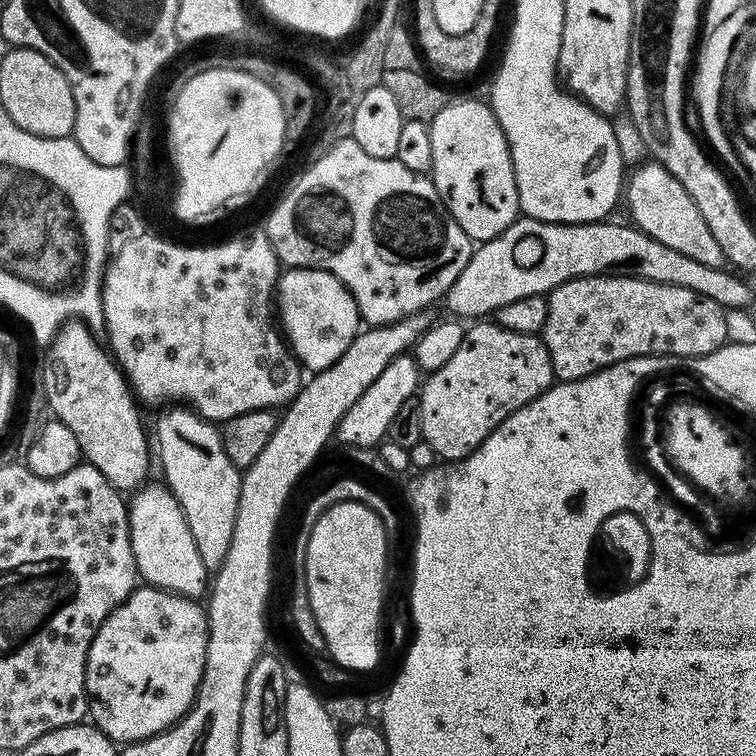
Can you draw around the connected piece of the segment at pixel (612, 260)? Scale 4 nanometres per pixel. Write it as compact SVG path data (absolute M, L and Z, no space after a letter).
M517 218L502 234L479 245L476 252L478 258L466 262L462 274L458 274L447 290L446 301L453 312L449 313L456 318L484 318L506 306L506 302L514 302L530 294L545 295L562 286L562 282L579 276L605 274L638 276L641 280L682 286L686 290L694 290L694 294L702 294L718 302L726 310L748 310L753 307L754 289L747 279L739 280L735 271L724 266L706 266L706 262L686 258L686 254L670 250L670 246L662 246L662 242L650 238L631 223L608 223L612 222L551 224Z

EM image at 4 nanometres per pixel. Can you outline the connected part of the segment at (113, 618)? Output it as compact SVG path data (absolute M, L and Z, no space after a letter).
M138 586L133 590L124 603L112 611L100 624L100 629L94 634L88 651L86 662L86 690L88 691L88 703L90 705L90 720L97 728L120 746L137 744L151 736L157 736L159 732L165 732L176 724L192 708L196 701L196 691L200 688L200 681L204 679L204 667L206 666L206 654L208 653L208 618L203 607L200 608L195 599L187 596L177 596L175 592L165 592L162 588L151 586Z

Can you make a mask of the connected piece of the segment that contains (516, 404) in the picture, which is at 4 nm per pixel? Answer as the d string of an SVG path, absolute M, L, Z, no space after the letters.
M480 320L473 324L476 325L465 329L458 350L451 355L445 366L423 381L418 394L422 414L421 439L446 462L455 462L469 456L505 418L548 391L555 381L549 351L540 336L516 334L490 320Z

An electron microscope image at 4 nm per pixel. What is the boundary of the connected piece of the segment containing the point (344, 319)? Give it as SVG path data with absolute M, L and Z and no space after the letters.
M288 268L278 281L275 303L278 305L278 320L282 325L283 335L295 357L309 373L315 374L326 370L354 343L362 331L360 311L350 294L350 290L334 274L321 268Z

